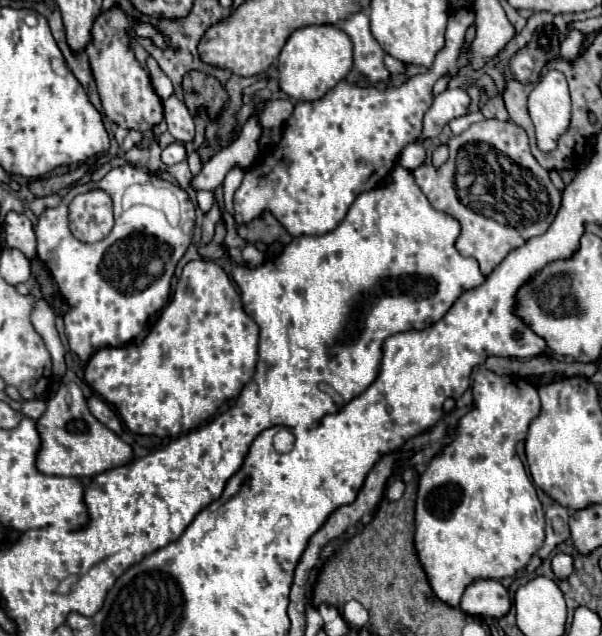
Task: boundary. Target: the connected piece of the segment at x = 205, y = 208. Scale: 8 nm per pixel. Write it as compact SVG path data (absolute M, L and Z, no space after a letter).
M200 190L196 192L196 199L199 208L203 213L208 212L214 202L213 193L211 191Z

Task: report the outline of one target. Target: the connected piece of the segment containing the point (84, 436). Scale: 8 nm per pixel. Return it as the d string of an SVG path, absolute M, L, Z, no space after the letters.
M62 383L56 395L48 401L46 411L36 421L36 431L40 435L40 449L36 453L36 469L44 475L60 475L60 477L92 477L112 469L114 465L124 465L132 459L132 447L124 443L114 431L106 429L88 409L86 399L76 383Z

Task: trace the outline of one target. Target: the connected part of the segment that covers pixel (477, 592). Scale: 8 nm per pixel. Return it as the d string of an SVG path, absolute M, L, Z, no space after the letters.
M478 579L466 587L460 609L468 615L500 619L510 609L508 591L504 589L504 585L500 581Z

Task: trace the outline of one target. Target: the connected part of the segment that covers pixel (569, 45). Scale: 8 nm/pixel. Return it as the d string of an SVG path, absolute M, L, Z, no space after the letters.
M570 31L568 37L564 39L564 43L560 45L560 55L564 59L574 59L580 53L582 41L584 41L584 35L580 31Z

